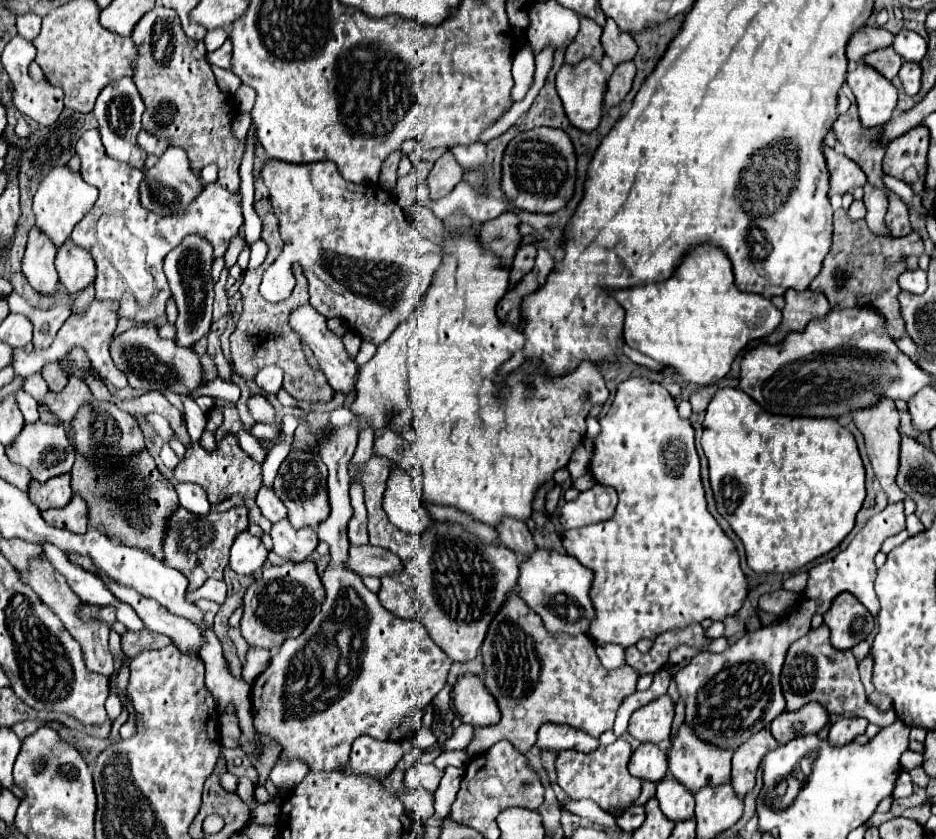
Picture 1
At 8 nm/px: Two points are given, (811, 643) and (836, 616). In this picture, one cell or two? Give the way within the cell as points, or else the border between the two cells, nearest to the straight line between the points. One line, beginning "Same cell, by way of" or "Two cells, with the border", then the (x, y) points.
Two cells, with the border (824, 623), (830, 628), (832, 646), (838, 650), (851, 650)

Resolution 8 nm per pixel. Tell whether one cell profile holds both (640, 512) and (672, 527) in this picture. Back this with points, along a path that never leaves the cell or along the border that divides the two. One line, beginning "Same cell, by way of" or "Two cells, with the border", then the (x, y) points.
Same cell, by way of (665, 517)

